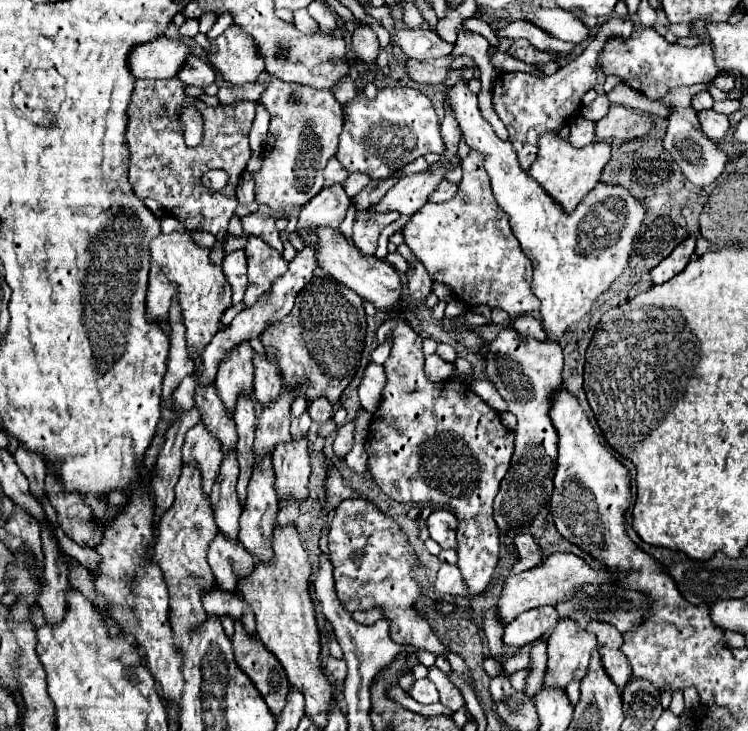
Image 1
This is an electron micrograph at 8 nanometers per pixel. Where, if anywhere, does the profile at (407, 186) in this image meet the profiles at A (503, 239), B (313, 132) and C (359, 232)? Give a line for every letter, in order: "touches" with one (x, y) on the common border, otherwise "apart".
A: touches (419, 209)
B: apart
C: touches (384, 212)

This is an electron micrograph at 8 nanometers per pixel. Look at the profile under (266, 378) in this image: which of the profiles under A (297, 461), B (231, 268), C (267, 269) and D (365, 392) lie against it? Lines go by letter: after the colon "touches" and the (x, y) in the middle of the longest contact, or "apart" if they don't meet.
A: apart
B: apart
C: apart
D: apart

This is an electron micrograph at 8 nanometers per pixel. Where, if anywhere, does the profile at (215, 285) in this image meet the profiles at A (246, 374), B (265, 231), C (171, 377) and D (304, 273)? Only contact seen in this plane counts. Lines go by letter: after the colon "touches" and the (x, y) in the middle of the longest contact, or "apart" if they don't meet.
A: apart
B: apart
C: touches (184, 325)
D: touches (211, 338)

